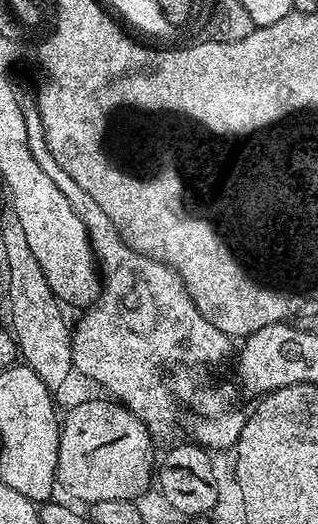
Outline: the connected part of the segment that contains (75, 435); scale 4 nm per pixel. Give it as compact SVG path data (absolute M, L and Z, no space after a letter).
M97 397L90 401L84 402L82 405L76 405L74 408L65 412L64 418L60 423L60 430L58 433L58 477L57 482L71 495L74 499L83 499L86 505L94 504L98 501L113 501L116 498L124 498L137 500L138 494L145 489L146 486L151 486L152 476L156 471L156 455L154 459L154 443L150 431L146 427L146 424L136 418L128 408L123 407L121 403L117 401L111 401L109 398L103 399L103 397Z

